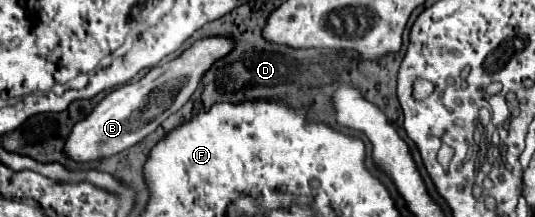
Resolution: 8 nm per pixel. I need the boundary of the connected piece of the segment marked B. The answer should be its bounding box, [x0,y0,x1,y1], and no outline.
[65,37,233,163]

